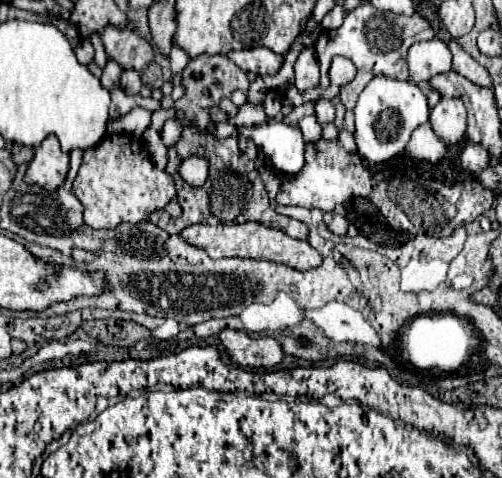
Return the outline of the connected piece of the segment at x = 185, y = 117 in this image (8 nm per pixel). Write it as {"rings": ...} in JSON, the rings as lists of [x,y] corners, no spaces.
{"rings":[[[201,54],[189,60],[189,64],[183,68],[183,88],[185,96],[181,96],[175,102],[175,120],[181,126],[191,126],[197,132],[207,134],[211,132],[211,128],[207,128],[207,118],[211,118],[211,108],[219,106],[221,98],[231,98],[235,90],[247,90],[249,76],[239,66],[235,66],[227,56]]]}

